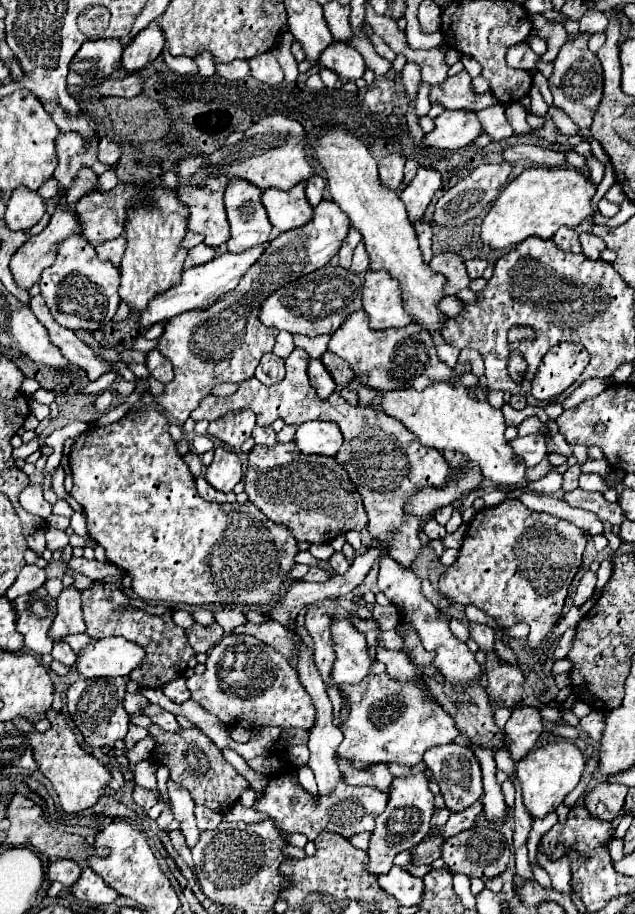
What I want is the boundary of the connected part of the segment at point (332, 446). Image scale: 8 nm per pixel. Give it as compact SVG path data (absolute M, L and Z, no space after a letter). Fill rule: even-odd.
M308 421L300 425L292 441L296 443L296 449L304 455L326 455L326 457L334 457L340 445L344 443L338 425L324 421Z

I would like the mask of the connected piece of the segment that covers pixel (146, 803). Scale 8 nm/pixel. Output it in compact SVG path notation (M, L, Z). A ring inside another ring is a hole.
M134 785L132 797L134 797L134 801L136 801L140 807L144 807L144 809L150 809L152 805L158 803L158 795L152 793L152 791L148 791L148 789L144 789L144 787L140 787L140 785Z

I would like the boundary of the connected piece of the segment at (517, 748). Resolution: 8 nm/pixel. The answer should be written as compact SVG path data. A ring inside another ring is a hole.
M536 707L514 709L504 727L506 749L512 761L520 761L536 743L542 733L542 717Z

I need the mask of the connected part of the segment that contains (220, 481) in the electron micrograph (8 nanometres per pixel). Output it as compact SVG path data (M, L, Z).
M214 447L214 461L206 469L204 477L214 489L228 493L242 479L242 463L234 451L224 447Z

